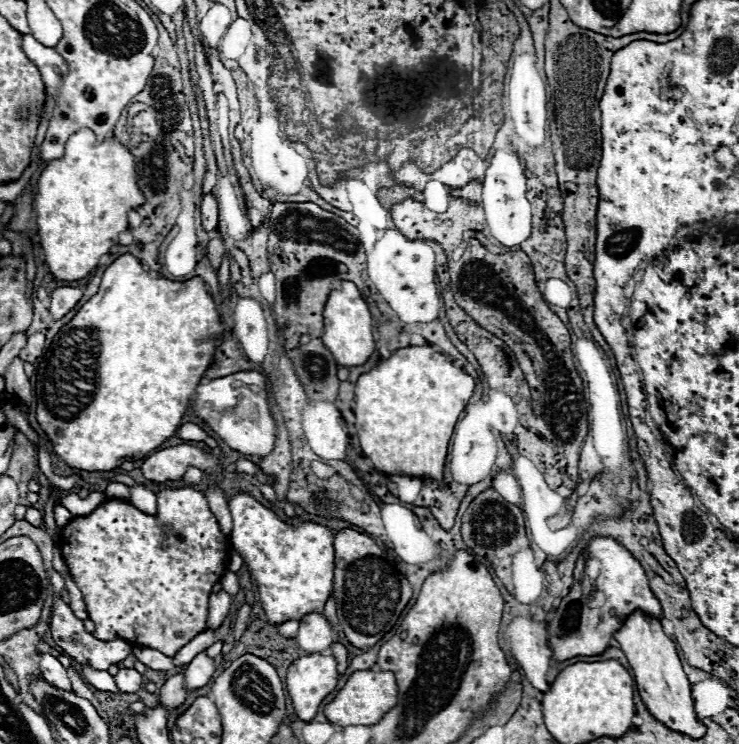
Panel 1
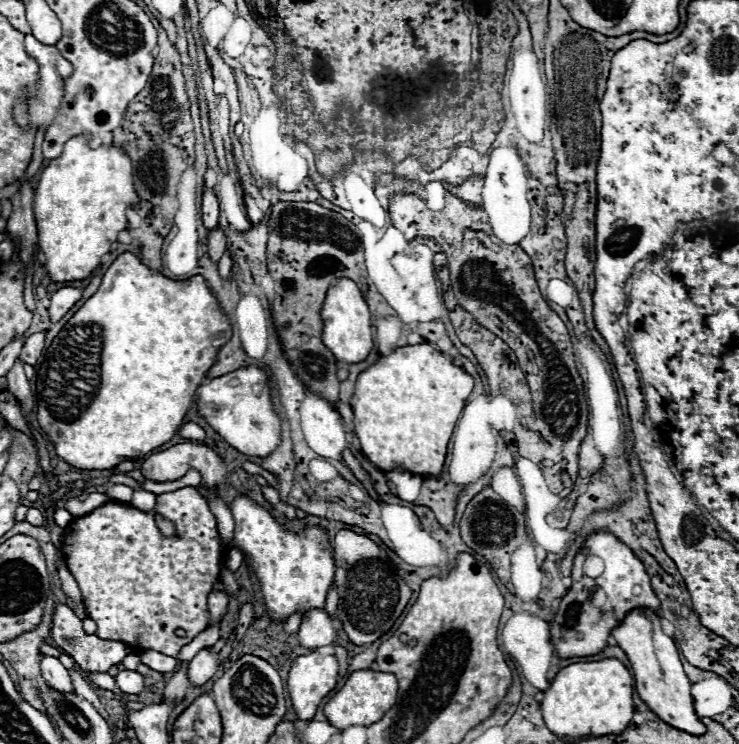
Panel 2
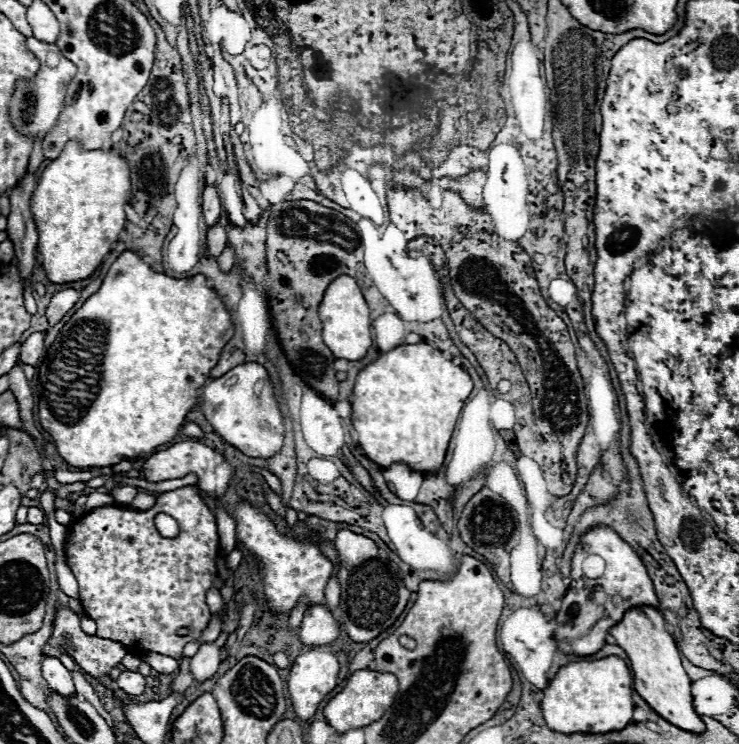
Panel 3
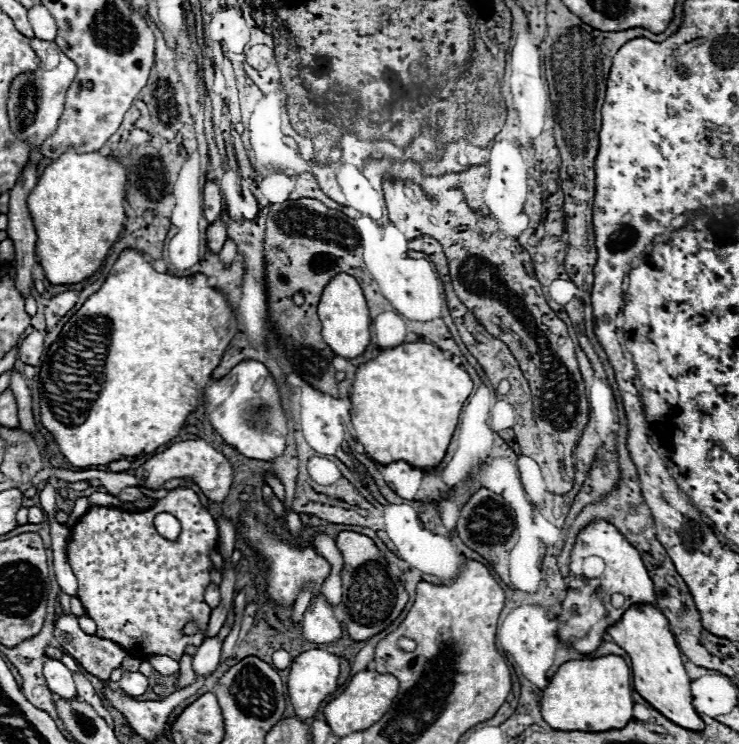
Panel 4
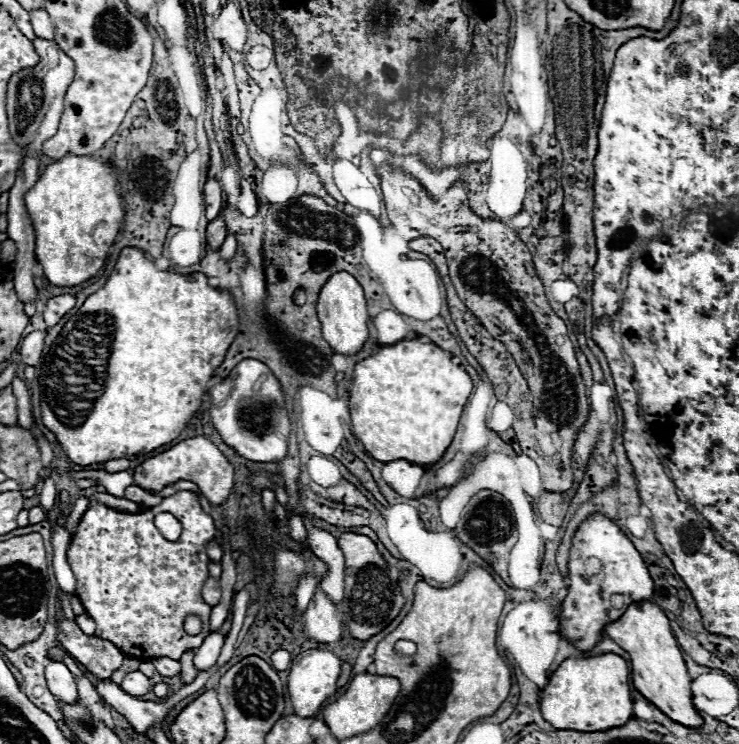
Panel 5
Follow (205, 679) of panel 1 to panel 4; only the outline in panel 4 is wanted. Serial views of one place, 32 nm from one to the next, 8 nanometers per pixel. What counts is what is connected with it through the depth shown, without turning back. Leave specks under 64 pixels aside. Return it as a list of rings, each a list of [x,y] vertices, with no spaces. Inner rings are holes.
[[[214,636],[214,638],[206,638],[204,644],[202,644],[200,648],[196,648],[192,666],[194,666],[194,670],[196,670],[198,676],[212,674],[212,672],[218,668],[220,648],[222,648],[222,642],[220,642],[218,636]]]

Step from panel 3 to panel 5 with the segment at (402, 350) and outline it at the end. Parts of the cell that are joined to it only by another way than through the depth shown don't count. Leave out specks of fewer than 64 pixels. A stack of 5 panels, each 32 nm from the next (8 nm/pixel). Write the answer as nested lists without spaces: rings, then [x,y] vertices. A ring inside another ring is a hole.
[[[400,340],[398,344],[378,346],[370,358],[364,358],[354,368],[352,388],[348,392],[352,430],[362,442],[366,452],[380,462],[408,460],[420,466],[432,466],[450,446],[464,404],[472,392],[472,380],[458,364],[452,362],[450,352],[442,350],[434,342]]]

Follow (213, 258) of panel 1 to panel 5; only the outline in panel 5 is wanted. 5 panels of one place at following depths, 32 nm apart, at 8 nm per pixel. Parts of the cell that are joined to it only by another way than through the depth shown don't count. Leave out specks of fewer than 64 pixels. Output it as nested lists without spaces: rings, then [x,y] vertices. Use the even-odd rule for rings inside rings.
[[[214,218],[208,224],[208,228],[206,228],[206,240],[208,240],[208,244],[218,250],[222,246],[224,238],[226,238],[226,224],[224,224],[222,218]]]

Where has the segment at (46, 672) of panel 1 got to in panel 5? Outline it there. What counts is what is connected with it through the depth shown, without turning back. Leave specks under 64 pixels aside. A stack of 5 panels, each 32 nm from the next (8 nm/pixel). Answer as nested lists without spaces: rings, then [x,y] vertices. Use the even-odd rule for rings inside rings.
[[[50,660],[50,664],[46,666],[46,680],[48,680],[50,692],[56,696],[58,702],[66,702],[66,704],[78,702],[76,682],[74,682],[70,670],[62,662]]]

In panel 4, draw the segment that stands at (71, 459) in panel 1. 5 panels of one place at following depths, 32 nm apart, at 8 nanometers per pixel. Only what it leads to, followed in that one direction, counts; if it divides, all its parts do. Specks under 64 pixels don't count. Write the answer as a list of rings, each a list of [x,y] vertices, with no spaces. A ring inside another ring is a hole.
[[[126,248],[122,250],[120,258],[112,266],[106,282],[98,292],[94,292],[84,306],[64,324],[58,340],[50,346],[42,366],[40,366],[40,420],[42,426],[52,432],[56,438],[56,444],[60,446],[62,454],[74,464],[74,466],[106,466],[108,462],[122,460],[126,456],[138,456],[154,452],[158,446],[174,440],[180,430],[186,426],[188,416],[198,408],[204,388],[208,386],[208,380],[212,378],[212,370],[222,360],[224,350],[232,342],[234,334],[238,330],[238,322],[234,318],[234,310],[228,304],[228,298],[218,292],[216,288],[208,286],[208,278],[204,274],[192,274],[192,276],[174,276],[168,272],[156,272],[150,262],[144,260],[144,256],[138,250]]]

